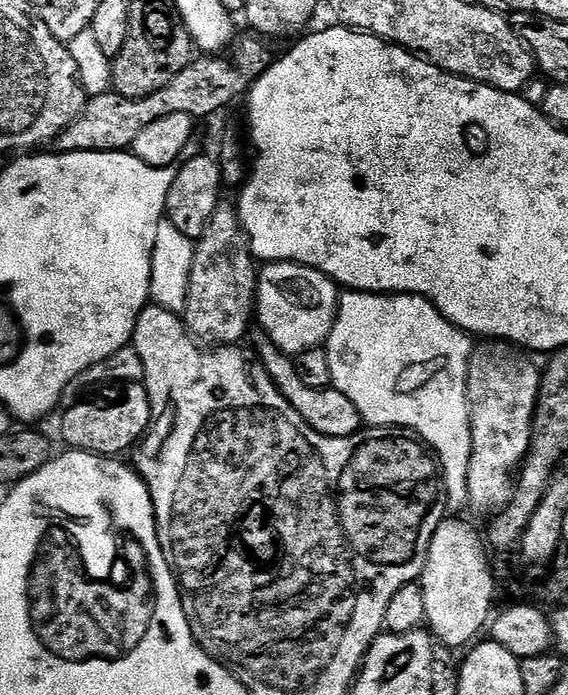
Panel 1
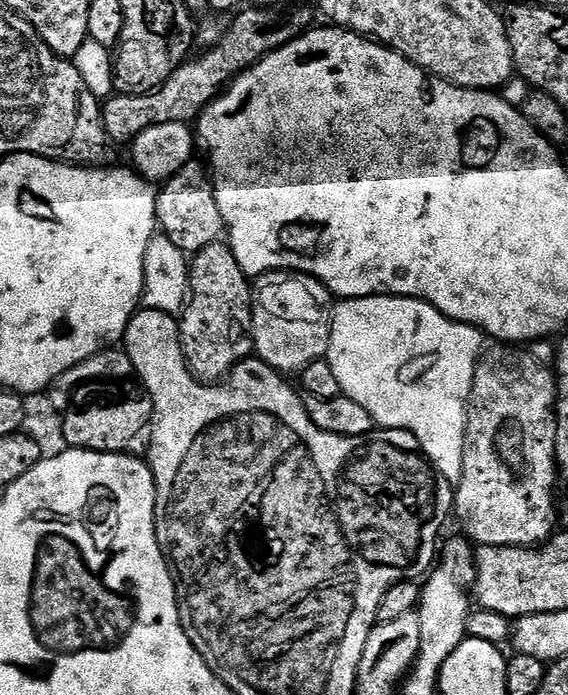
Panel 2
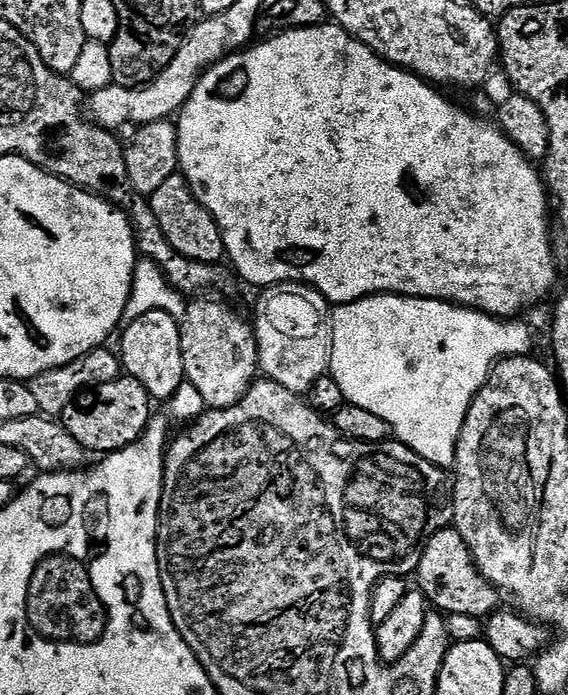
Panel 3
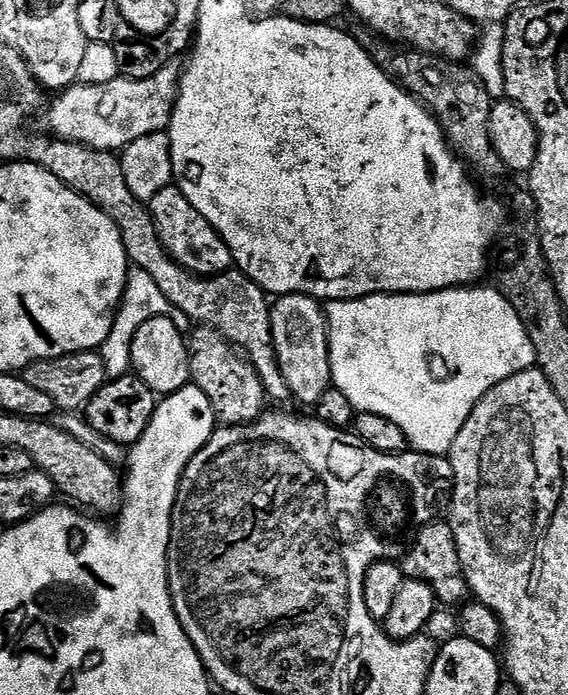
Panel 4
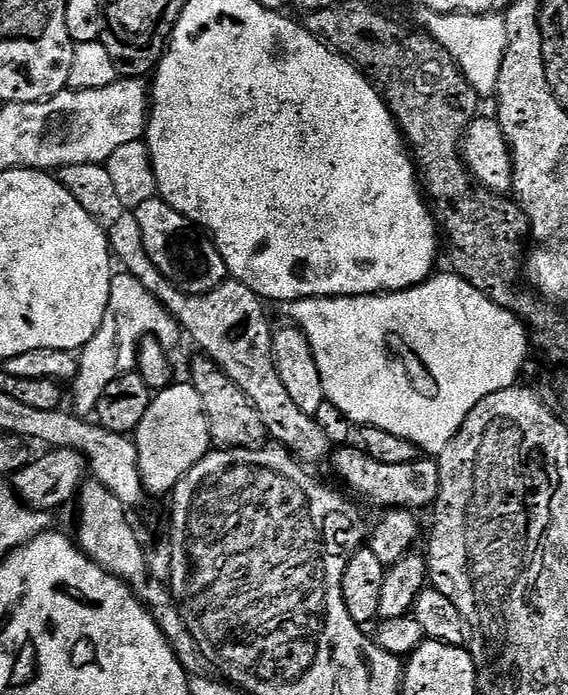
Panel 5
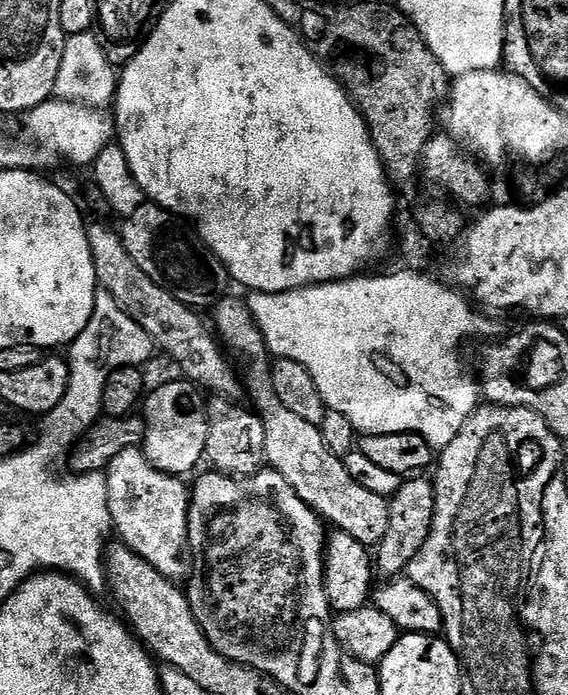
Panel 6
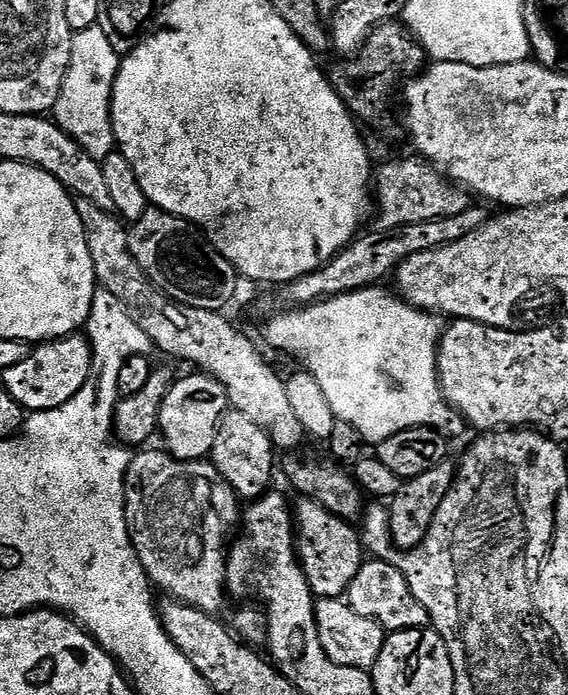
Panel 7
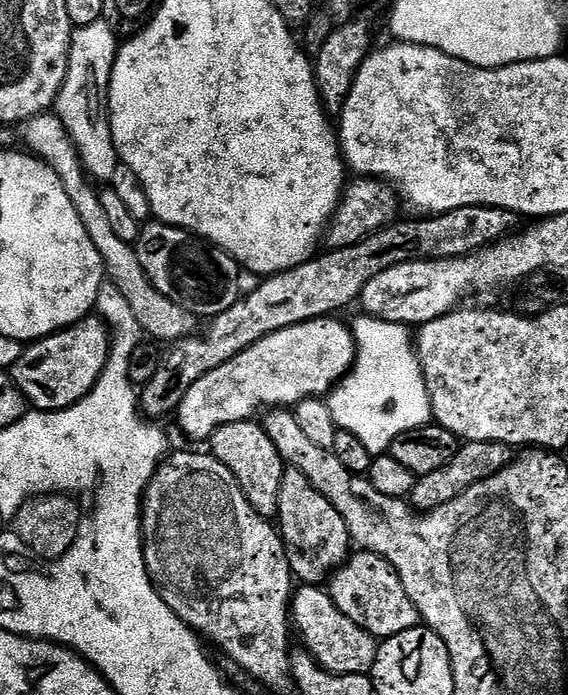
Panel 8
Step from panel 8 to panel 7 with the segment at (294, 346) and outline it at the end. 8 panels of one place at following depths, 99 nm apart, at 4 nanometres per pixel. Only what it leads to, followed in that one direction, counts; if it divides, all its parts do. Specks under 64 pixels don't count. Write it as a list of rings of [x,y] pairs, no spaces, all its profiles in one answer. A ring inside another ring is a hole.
[[[195,374],[185,380],[177,379],[164,399],[162,436],[168,439],[167,451],[177,460],[204,458],[209,455],[216,441],[220,422],[229,411],[228,394],[216,380],[207,374]],[[187,412],[204,412],[204,420],[188,420]]]

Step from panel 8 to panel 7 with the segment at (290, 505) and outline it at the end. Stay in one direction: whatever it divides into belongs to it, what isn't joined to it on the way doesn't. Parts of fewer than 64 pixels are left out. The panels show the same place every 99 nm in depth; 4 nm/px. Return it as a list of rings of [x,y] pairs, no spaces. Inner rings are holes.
[[[300,498],[294,504],[295,523],[298,525],[298,553],[304,565],[304,572],[308,576],[308,582],[312,587],[312,594],[316,598],[335,600],[347,593],[348,587],[358,574],[360,567],[366,562],[366,549],[362,543],[359,531],[352,529],[353,525],[340,516],[334,515],[314,500]]]

